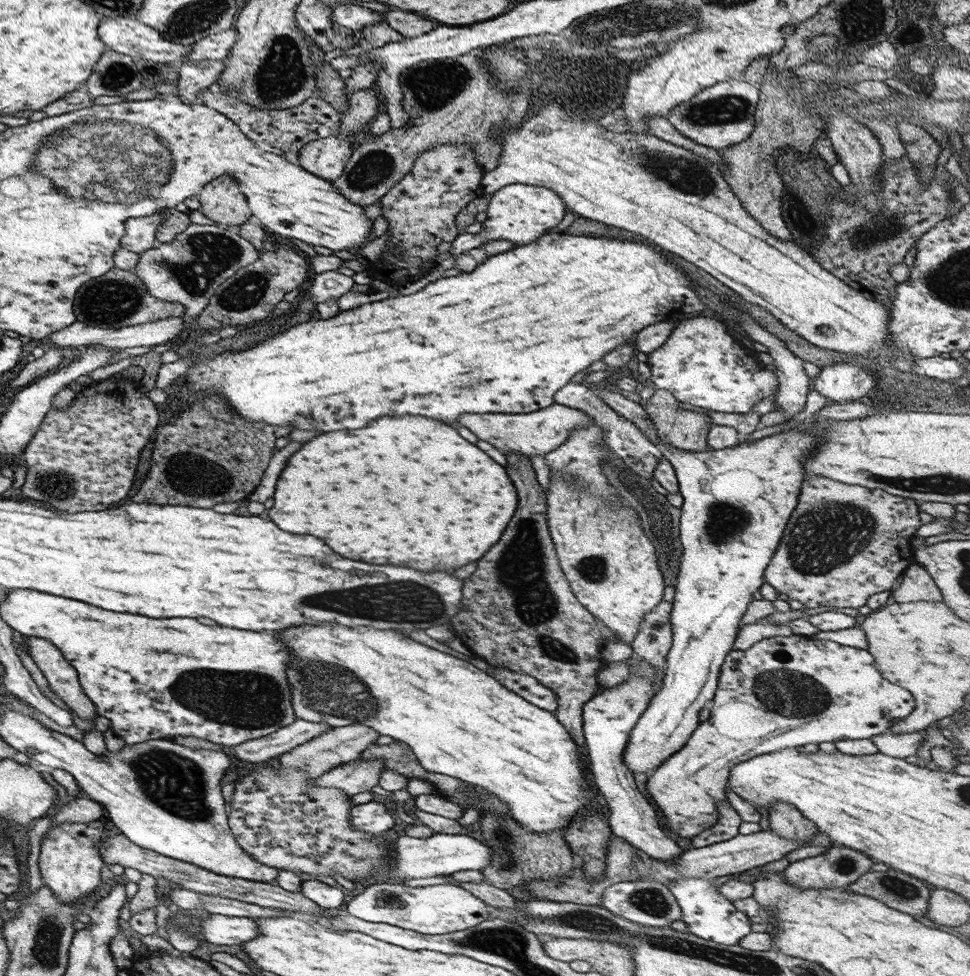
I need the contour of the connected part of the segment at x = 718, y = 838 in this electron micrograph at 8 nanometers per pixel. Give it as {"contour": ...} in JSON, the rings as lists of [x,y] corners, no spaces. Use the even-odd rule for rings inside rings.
{"contour":[[[717,802],[717,822],[710,827],[706,833],[699,834],[690,839],[688,848],[701,848],[703,846],[709,846],[717,842],[723,842],[729,840],[737,835],[737,827],[739,826],[739,815],[735,813],[735,810],[725,802]]]}

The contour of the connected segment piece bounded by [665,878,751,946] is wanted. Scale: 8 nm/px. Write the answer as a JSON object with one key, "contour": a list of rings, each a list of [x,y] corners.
{"contour":[[[677,878],[665,886],[681,910],[681,920],[687,925],[688,933],[726,946],[736,946],[743,936],[751,933],[747,916],[737,912],[732,902],[723,899],[710,881],[703,878]]]}

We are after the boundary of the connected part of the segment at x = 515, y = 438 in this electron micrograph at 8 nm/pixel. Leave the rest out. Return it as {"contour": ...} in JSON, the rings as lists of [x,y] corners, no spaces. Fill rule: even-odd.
{"contour":[[[557,403],[539,411],[528,412],[528,414],[509,415],[490,412],[490,414],[469,413],[461,416],[461,426],[471,430],[479,440],[491,444],[501,454],[510,453],[527,459],[531,459],[533,456],[544,457],[563,444],[572,430],[586,426],[588,422],[591,422],[591,418],[583,411]]]}

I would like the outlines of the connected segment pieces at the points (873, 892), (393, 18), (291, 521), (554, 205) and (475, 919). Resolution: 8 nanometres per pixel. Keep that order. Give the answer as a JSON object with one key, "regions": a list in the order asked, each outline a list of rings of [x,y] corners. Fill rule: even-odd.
{"regions":[[[[892,869],[883,872],[870,870],[841,890],[873,898],[905,915],[924,918],[931,892],[931,888],[923,881]]],[[[395,8],[383,12],[383,20],[405,39],[421,36],[440,24],[433,22],[432,19],[425,19],[416,13]]],[[[385,416],[385,418],[373,420],[365,428],[353,430],[353,432],[345,432],[345,430],[329,432],[329,434],[321,434],[321,436],[315,436],[313,440],[305,442],[287,460],[287,466],[281,470],[277,486],[275,486],[275,494],[273,494],[273,504],[267,510],[267,518],[283,532],[317,536],[333,552],[337,552],[339,556],[345,556],[349,560],[361,560],[367,564],[401,564],[405,568],[415,568],[421,572],[435,572],[441,568],[453,570],[453,568],[471,564],[477,558],[481,558],[499,540],[501,532],[505,530],[509,518],[515,512],[515,504],[517,504],[515,488],[511,486],[511,480],[507,478],[505,470],[499,464],[495,464],[487,454],[483,454],[477,446],[463,440],[453,428],[449,428],[441,422],[423,418],[423,416],[393,416],[393,418]]],[[[508,184],[490,196],[485,210],[486,218],[479,232],[475,234],[459,232],[450,242],[448,250],[453,258],[457,258],[461,253],[471,248],[479,248],[481,244],[491,240],[507,240],[513,242],[515,246],[525,246],[529,242],[540,240],[541,236],[546,238],[545,232],[557,226],[564,213],[563,202],[551,190],[528,184]]],[[[373,884],[349,900],[345,911],[350,916],[365,922],[390,924],[423,935],[458,932],[488,919],[488,910],[482,901],[452,884],[417,886],[417,888],[397,884]]]]}

